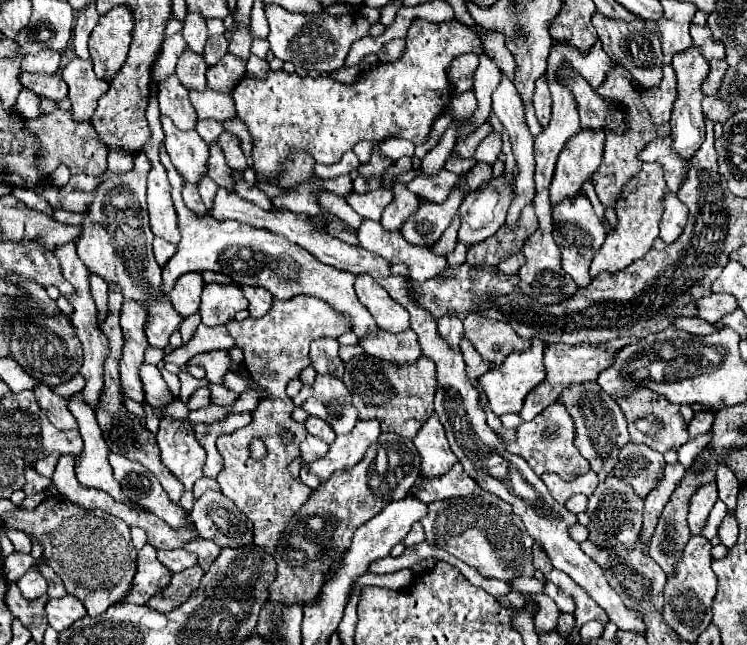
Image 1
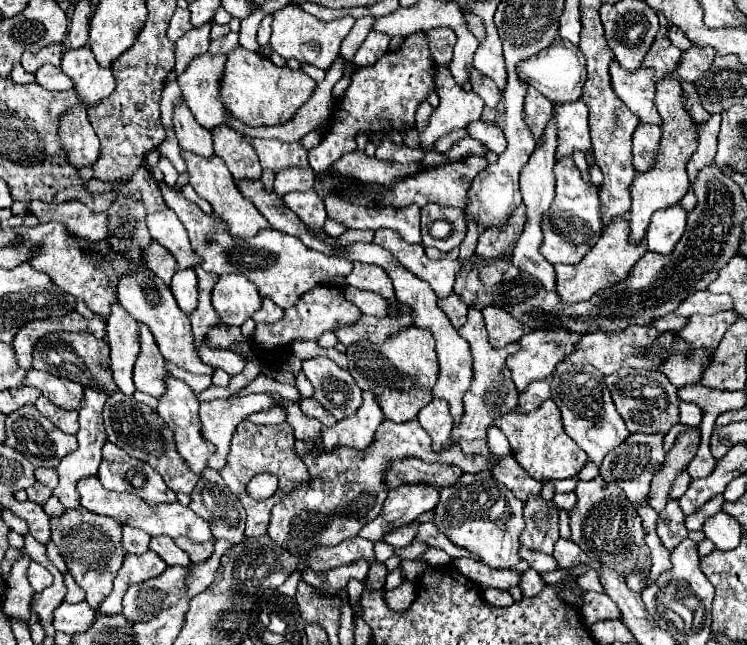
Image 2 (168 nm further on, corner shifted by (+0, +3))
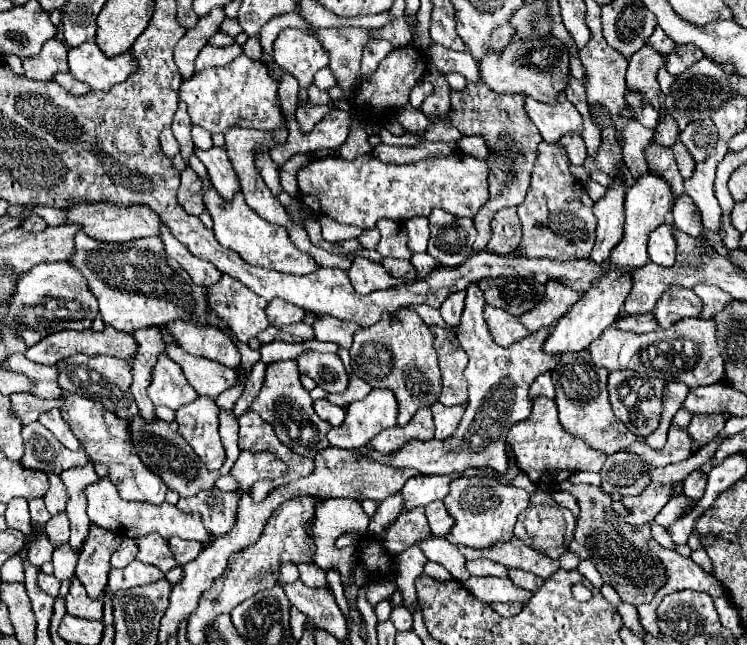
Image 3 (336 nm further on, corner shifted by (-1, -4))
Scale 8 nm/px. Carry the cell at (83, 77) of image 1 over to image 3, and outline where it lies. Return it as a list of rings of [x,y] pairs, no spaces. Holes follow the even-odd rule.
[[[94,40],[70,48],[68,64],[70,64],[70,74],[76,80],[82,80],[90,84],[92,90],[102,90],[102,92],[108,92],[114,84],[124,82],[128,76],[132,76],[138,70],[138,62],[132,52],[108,58],[104,52],[100,52]]]

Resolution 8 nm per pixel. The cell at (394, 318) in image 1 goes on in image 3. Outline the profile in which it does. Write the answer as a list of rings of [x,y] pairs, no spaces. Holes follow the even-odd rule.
[[[356,256],[352,260],[352,268],[348,270],[348,276],[358,294],[368,294],[374,290],[384,290],[384,288],[392,288],[392,286],[414,280],[416,269],[413,268],[405,276],[396,279],[384,270],[384,266],[380,262],[372,262],[368,258]]]

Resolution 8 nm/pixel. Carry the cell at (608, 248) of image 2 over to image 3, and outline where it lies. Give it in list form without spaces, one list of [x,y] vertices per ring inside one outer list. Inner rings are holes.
[[[554,280],[546,284],[544,300],[538,304],[538,308],[526,312],[526,316],[520,316],[520,322],[528,332],[536,332],[542,326],[552,326],[556,320],[560,320],[576,302],[580,300],[580,294],[572,288],[566,288]]]

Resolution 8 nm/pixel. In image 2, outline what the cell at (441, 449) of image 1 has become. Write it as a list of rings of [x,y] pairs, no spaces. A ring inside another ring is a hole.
[[[433,399],[419,411],[417,419],[433,439],[433,451],[443,451],[453,445],[453,441],[449,441],[449,433],[453,431],[453,419],[445,401]]]

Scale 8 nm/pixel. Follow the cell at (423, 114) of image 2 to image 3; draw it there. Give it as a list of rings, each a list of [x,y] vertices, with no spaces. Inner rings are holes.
[[[420,80],[414,88],[412,88],[412,94],[410,94],[410,104],[420,108],[420,104],[426,100],[426,96],[432,94],[432,84],[426,82],[426,80]]]

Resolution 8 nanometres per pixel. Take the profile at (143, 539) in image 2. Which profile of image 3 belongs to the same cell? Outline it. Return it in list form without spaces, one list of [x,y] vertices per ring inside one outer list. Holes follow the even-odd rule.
[[[124,538],[124,542],[120,544],[120,548],[114,552],[112,556],[112,568],[122,568],[122,566],[128,566],[134,558],[136,558],[136,544],[132,538]]]

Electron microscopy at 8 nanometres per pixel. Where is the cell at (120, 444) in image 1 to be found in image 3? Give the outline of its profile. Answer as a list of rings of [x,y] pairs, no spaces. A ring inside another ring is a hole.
[[[136,416],[130,420],[130,434],[132,434],[134,448],[138,450],[140,460],[154,474],[158,474],[170,490],[178,492],[182,498],[194,496],[200,490],[214,488],[214,482],[220,478],[220,472],[210,472],[202,464],[202,460],[198,460],[196,452],[192,452],[190,444],[186,444],[186,440],[180,436],[176,422],[164,422],[164,420],[144,422],[142,416]]]

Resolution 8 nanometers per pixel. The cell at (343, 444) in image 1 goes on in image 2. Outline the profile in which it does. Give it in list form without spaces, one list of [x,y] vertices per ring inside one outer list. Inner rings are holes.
[[[363,393],[363,405],[343,421],[337,421],[335,427],[323,429],[323,445],[325,451],[335,451],[337,447],[351,447],[351,449],[367,449],[373,441],[375,429],[383,423],[381,407],[375,403],[371,393]]]

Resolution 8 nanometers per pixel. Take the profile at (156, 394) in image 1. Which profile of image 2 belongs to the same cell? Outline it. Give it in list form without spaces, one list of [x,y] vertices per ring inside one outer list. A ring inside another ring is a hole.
[[[165,377],[165,395],[159,397],[159,405],[157,405],[157,413],[163,417],[163,421],[169,425],[169,429],[173,431],[175,437],[175,445],[177,445],[177,453],[185,459],[185,463],[189,465],[189,469],[197,475],[203,473],[209,457],[215,453],[213,445],[209,441],[205,441],[205,437],[201,435],[201,421],[199,421],[199,401],[195,397],[195,393],[179,379],[173,377]]]

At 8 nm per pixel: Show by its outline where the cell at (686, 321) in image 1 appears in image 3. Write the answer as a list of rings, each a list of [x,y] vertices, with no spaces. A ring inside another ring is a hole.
[[[624,314],[624,316],[620,316],[614,322],[614,326],[618,330],[632,330],[632,332],[638,332],[638,334],[652,332],[652,330],[658,328],[658,324],[656,324],[656,320],[654,320],[652,314],[638,314],[638,316],[626,316]]]

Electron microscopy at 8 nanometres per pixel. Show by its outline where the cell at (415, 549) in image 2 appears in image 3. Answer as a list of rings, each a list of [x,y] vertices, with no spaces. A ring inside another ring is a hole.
[[[426,538],[420,542],[420,548],[428,560],[444,566],[456,580],[466,582],[470,578],[470,572],[466,570],[466,558],[458,552],[456,544],[450,544],[444,538]]]

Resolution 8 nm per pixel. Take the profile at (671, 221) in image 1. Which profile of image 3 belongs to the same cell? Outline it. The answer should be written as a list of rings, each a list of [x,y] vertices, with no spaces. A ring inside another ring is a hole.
[[[670,222],[658,226],[648,240],[648,256],[650,262],[658,266],[672,266],[676,260],[676,240],[672,236]]]

